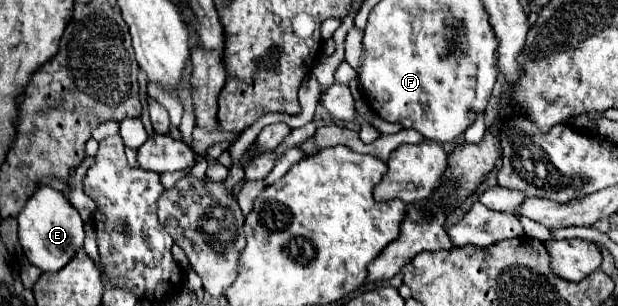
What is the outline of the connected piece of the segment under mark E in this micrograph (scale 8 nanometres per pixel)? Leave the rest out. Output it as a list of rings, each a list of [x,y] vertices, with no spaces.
[[[39,187],[37,193],[27,201],[17,217],[19,221],[19,243],[31,265],[41,271],[63,269],[73,255],[83,247],[83,221],[77,209],[65,199],[65,195],[53,187]]]

